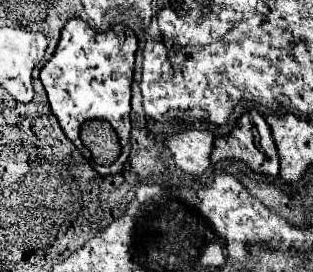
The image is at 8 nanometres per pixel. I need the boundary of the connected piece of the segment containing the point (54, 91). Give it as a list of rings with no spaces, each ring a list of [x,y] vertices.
[[[72,18],[62,30],[62,38],[54,56],[44,64],[40,80],[46,88],[52,114],[58,118],[60,128],[72,140],[72,144],[86,156],[86,146],[80,140],[80,128],[86,120],[106,120],[112,124],[120,138],[122,154],[110,166],[92,164],[100,176],[114,176],[124,170],[130,156],[130,86],[134,74],[134,54],[138,48],[136,34],[126,26],[112,26],[110,32],[100,34],[92,30],[84,20]]]

